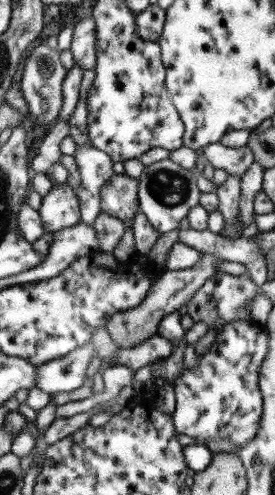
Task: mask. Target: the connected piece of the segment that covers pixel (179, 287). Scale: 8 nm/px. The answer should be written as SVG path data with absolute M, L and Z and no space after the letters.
M206 254L200 258L201 262L180 271L163 271L161 277L155 281L144 302L134 309L117 312L107 321L110 337L122 349L132 349L142 345L146 339L157 334L164 316L177 312L182 305L188 305L192 297L204 287L207 281L217 272L217 265L221 259L216 254Z

